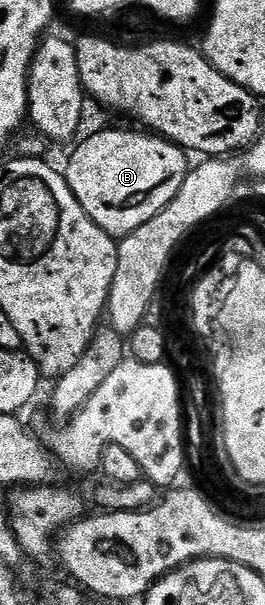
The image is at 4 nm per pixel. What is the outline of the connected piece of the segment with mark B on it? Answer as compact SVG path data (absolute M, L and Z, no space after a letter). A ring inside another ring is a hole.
M111 128L108 132L95 132L88 140L80 139L74 145L75 153L72 154L67 168L65 167L67 184L73 190L77 202L81 202L85 214L89 214L89 218L93 218L93 222L97 222L101 230L116 238L136 232L138 228L145 226L145 222L165 210L181 190L189 171L189 156L184 149L158 134L143 132L122 132L119 128Z

